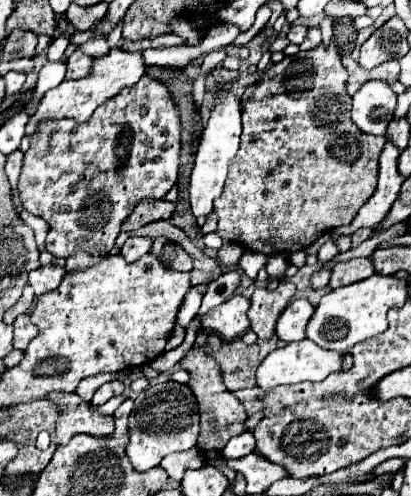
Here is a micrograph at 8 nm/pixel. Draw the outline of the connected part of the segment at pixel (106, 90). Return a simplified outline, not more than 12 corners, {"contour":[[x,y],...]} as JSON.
{"contour":[[113,47],[87,79],[45,93],[27,123],[93,111],[145,73],[141,53]]}

